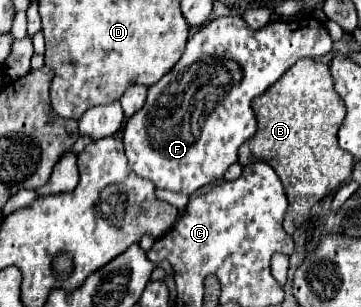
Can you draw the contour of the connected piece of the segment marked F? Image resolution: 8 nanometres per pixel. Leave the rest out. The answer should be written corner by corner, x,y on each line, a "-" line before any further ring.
219,17
209,21
189,37
181,61
159,83
149,87
147,103
127,119
123,143
129,167
141,179
153,181
155,187
183,195
191,195
197,189
221,179
227,167
237,161
239,147
257,131
257,117
251,105
253,99
277,83
279,77
299,59
319,59
331,51
333,39
329,37
323,21
313,17
275,21
259,31
249,29
241,17

